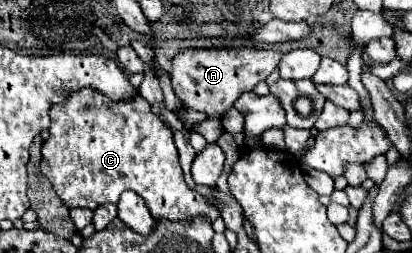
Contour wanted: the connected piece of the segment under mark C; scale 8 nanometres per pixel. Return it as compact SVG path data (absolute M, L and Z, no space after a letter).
M84 87L72 93L64 103L52 105L50 119L52 119L52 125L48 129L50 137L42 145L40 169L68 209L86 207L94 211L104 203L118 203L124 191L134 191L144 199L146 207L150 209L156 221L168 219L192 223L196 217L204 217L210 223L214 223L220 217L220 211L214 205L206 203L206 199L200 193L192 191L186 185L172 131L150 111L150 105L142 97L112 103L100 91Z

